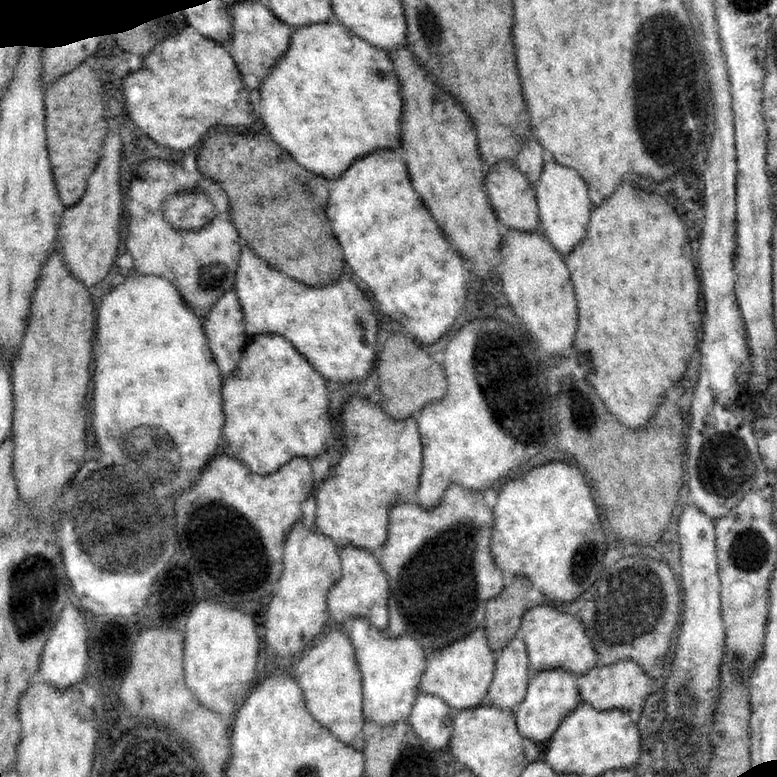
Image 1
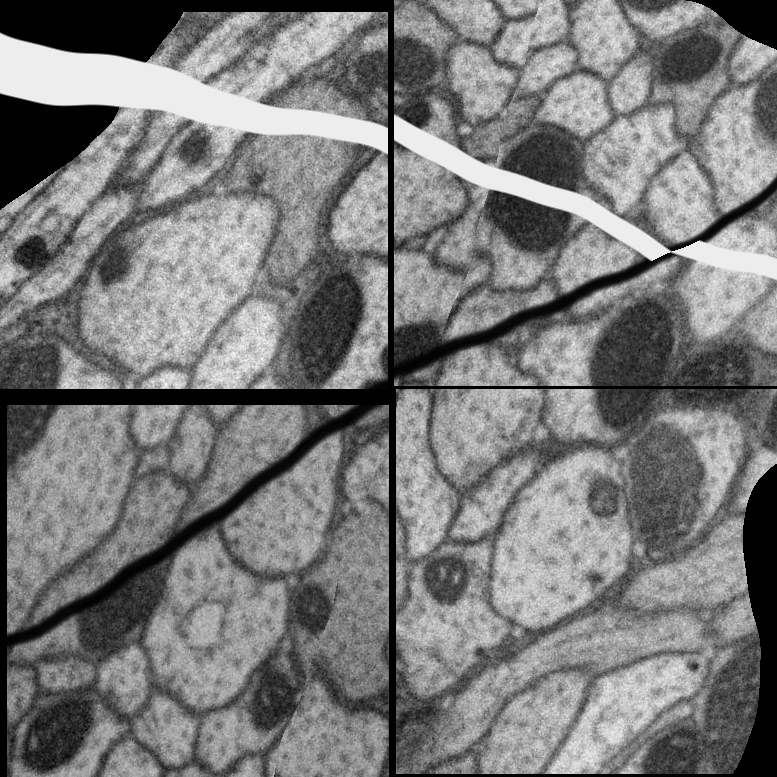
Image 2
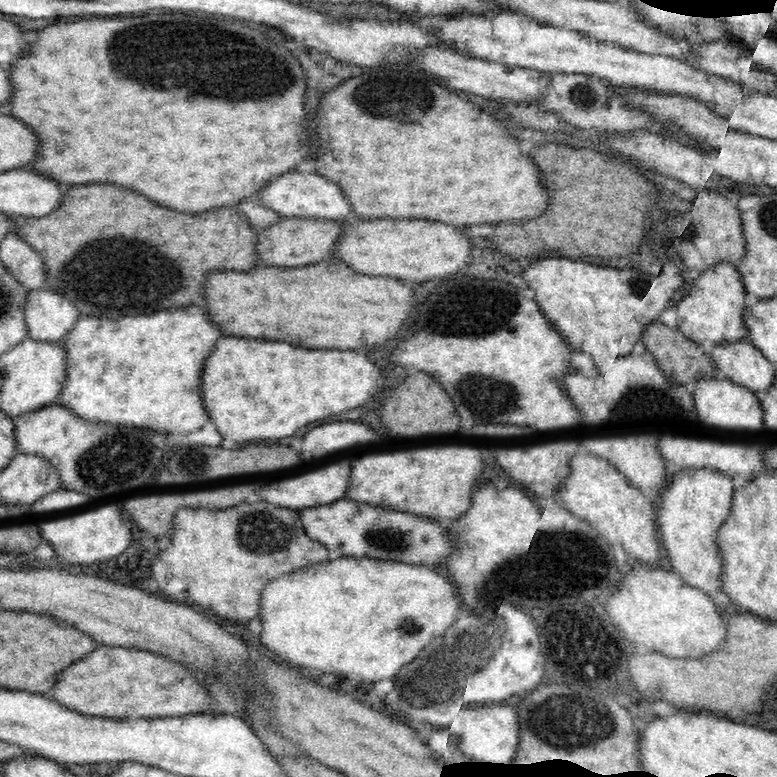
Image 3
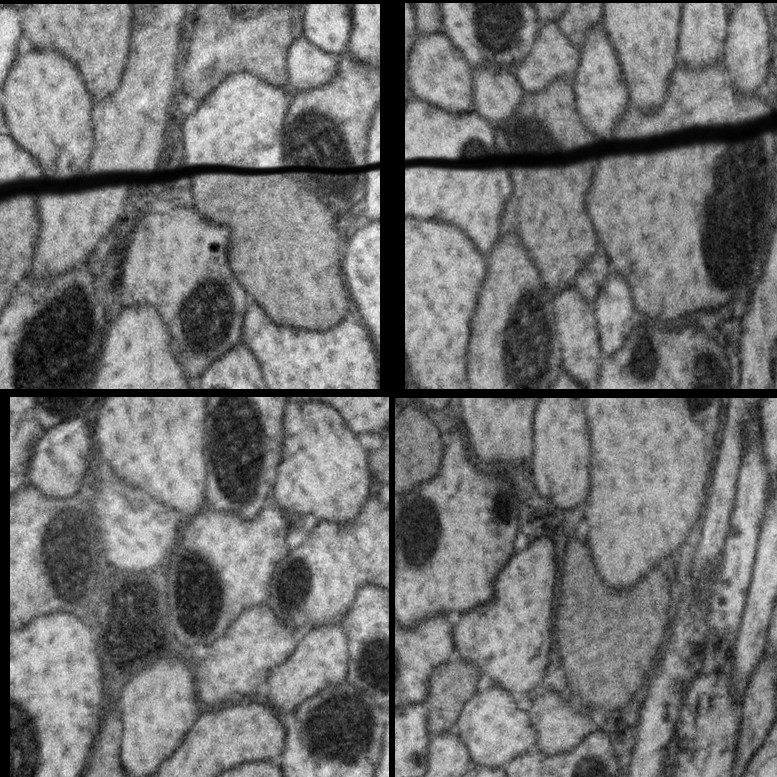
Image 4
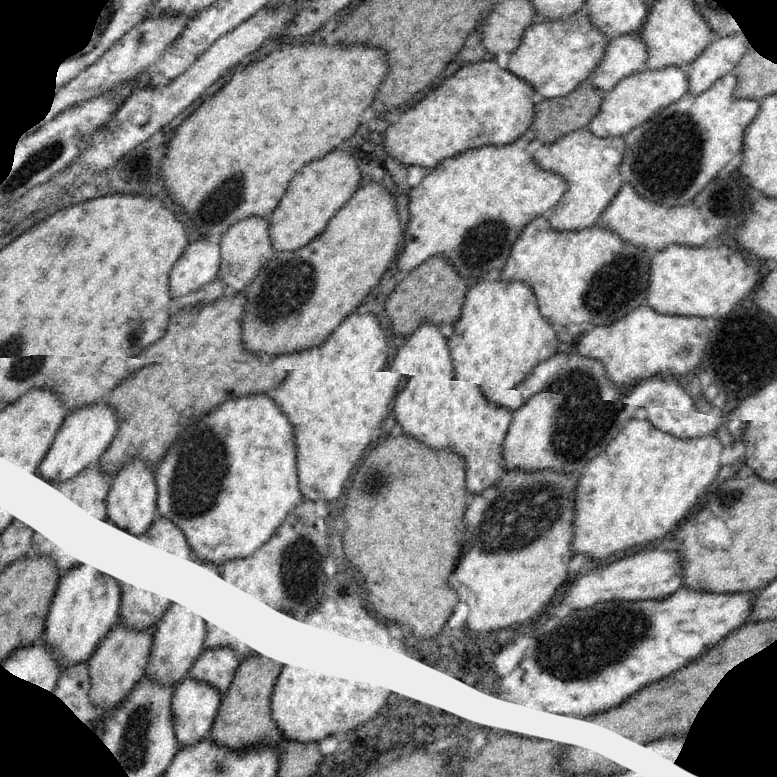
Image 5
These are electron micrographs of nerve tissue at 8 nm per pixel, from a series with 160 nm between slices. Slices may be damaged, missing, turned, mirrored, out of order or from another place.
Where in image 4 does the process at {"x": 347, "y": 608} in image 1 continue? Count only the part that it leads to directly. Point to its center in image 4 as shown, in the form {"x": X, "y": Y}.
{"x": 321, "y": 659}

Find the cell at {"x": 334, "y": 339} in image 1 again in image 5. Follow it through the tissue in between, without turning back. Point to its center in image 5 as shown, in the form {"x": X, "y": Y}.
{"x": 442, "y": 405}

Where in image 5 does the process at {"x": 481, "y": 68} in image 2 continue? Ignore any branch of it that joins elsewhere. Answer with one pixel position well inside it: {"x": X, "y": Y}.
{"x": 556, "y": 56}

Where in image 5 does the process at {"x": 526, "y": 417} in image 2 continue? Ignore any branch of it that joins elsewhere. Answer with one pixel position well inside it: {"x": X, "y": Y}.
{"x": 502, "y": 336}

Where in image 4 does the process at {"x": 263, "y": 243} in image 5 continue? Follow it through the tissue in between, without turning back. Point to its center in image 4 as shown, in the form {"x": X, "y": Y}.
{"x": 580, "y": 353}

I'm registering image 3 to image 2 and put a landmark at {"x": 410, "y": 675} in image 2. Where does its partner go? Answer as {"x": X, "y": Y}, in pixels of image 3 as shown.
{"x": 149, "y": 551}

